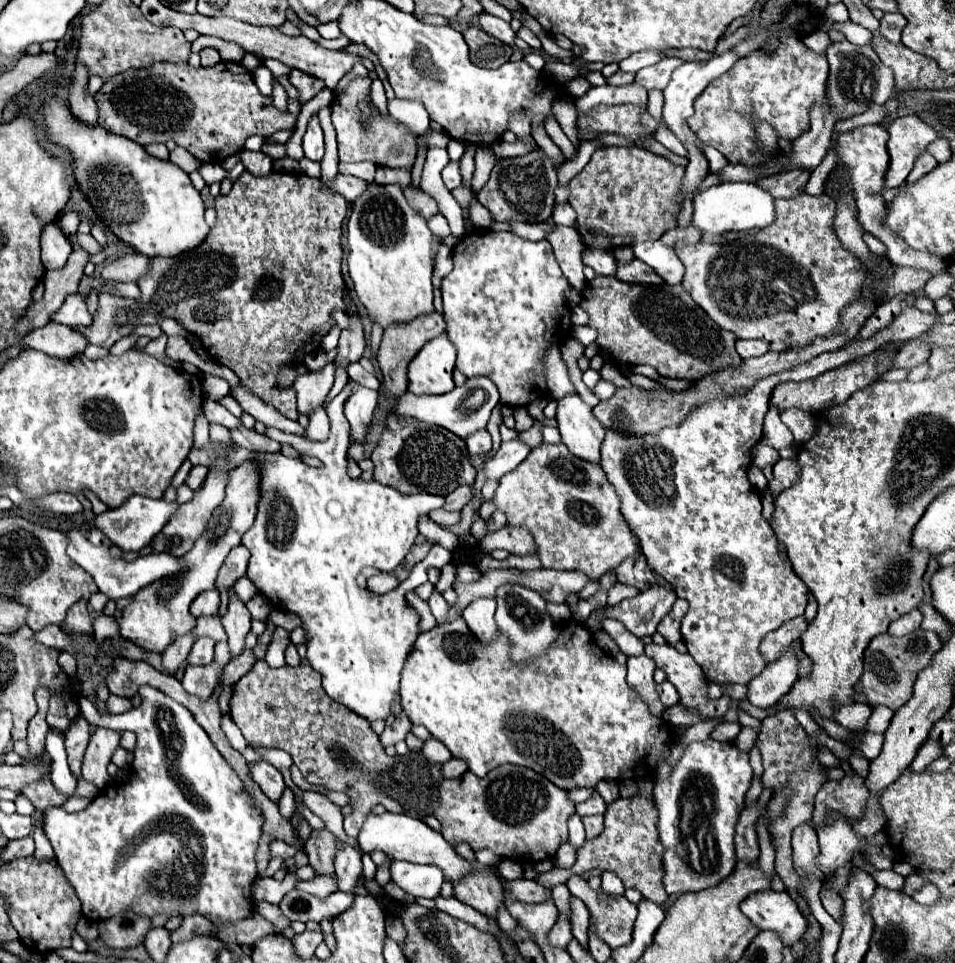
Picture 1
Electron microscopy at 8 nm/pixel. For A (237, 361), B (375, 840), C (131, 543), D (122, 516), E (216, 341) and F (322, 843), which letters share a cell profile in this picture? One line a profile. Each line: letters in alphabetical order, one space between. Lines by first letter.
A E
B
C D
F

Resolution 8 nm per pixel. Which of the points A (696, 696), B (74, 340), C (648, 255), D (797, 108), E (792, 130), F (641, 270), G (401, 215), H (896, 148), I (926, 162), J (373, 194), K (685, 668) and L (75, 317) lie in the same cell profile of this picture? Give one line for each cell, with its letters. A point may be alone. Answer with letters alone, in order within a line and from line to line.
A K
B
C
D E
F
G J
H
I
L

